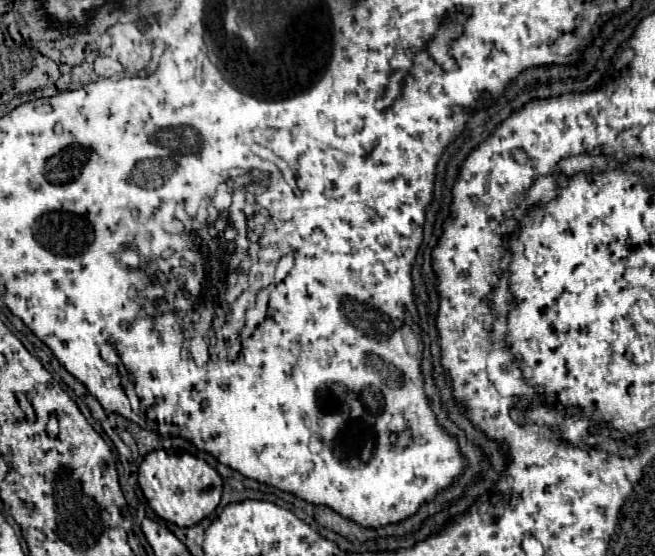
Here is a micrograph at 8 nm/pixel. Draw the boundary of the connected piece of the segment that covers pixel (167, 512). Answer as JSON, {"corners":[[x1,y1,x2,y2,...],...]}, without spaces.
{"corners":[[151,451,143,459,139,467,139,485,151,509,161,519,175,523,177,527,193,527,195,523,209,517,217,509,223,491,219,473,203,459,197,459,189,453,175,455,169,451]]}

